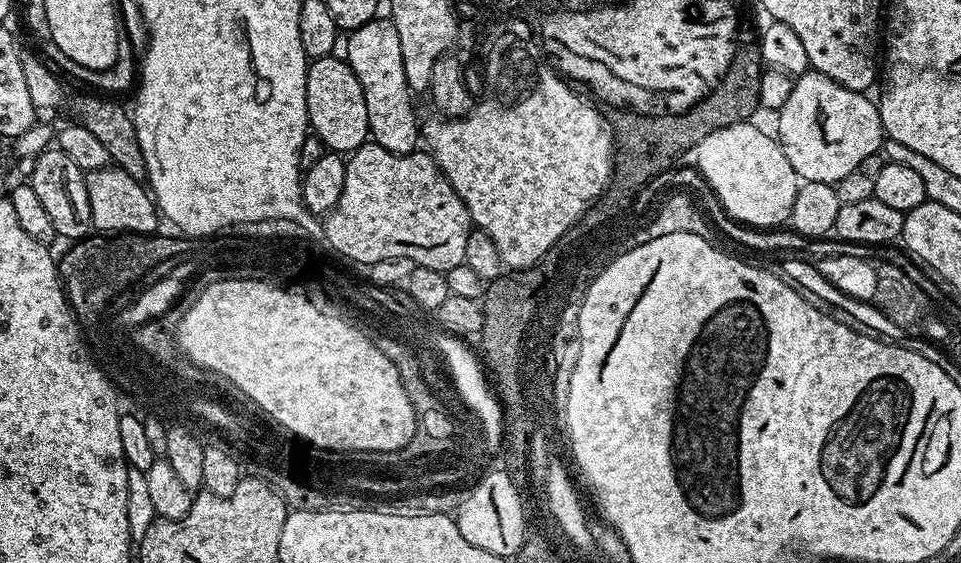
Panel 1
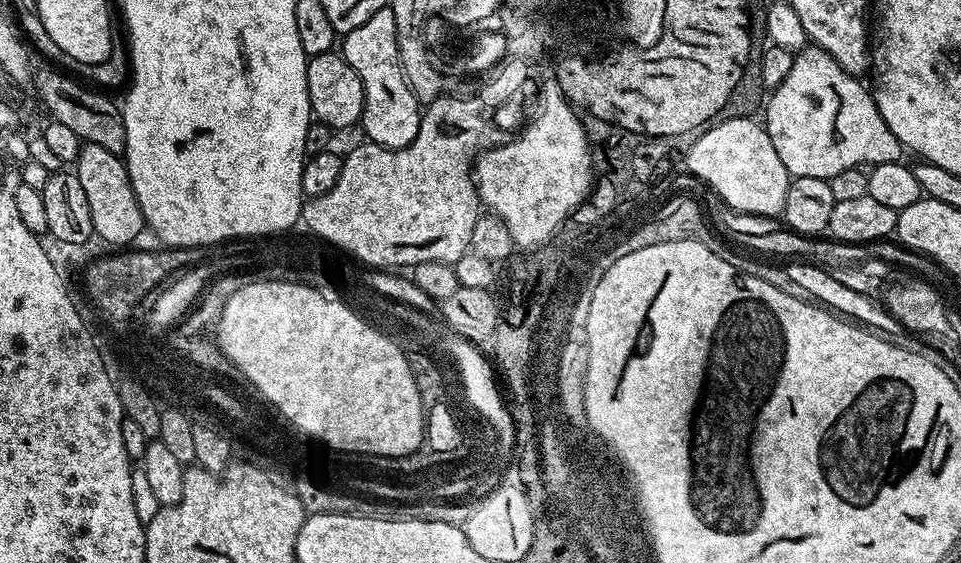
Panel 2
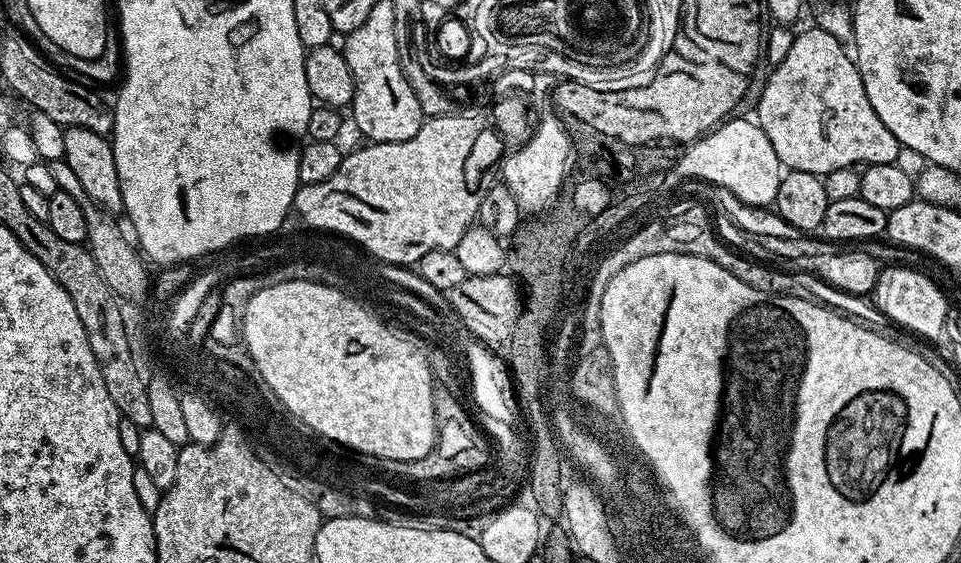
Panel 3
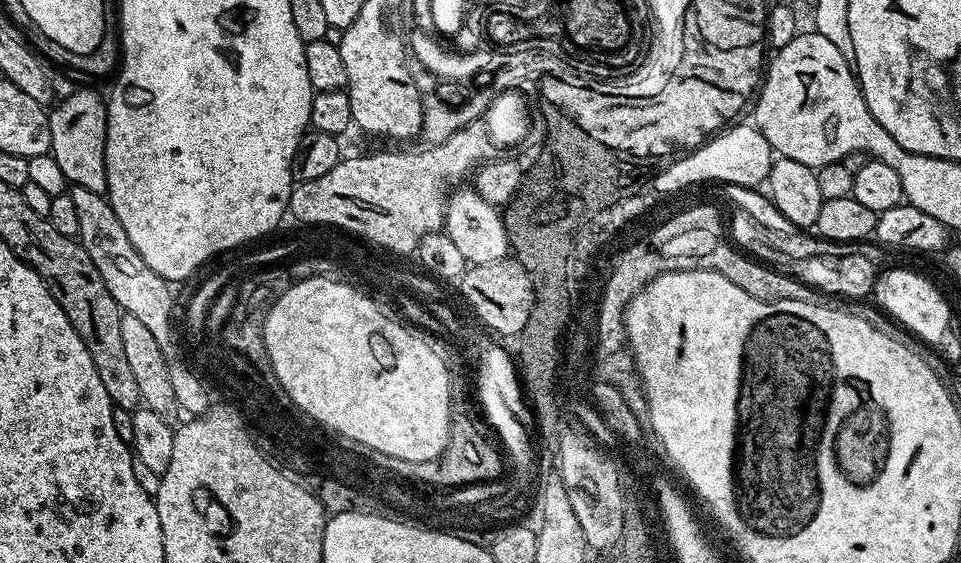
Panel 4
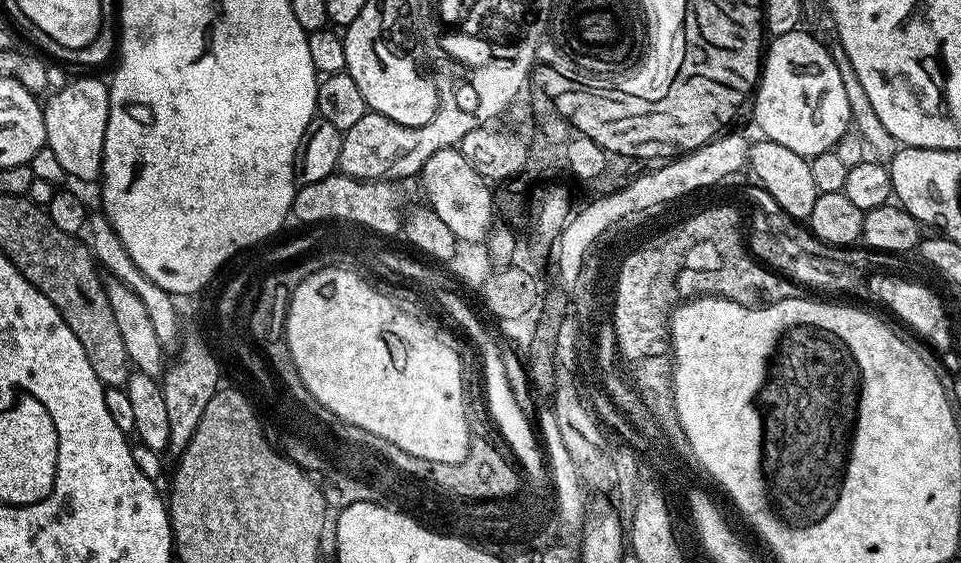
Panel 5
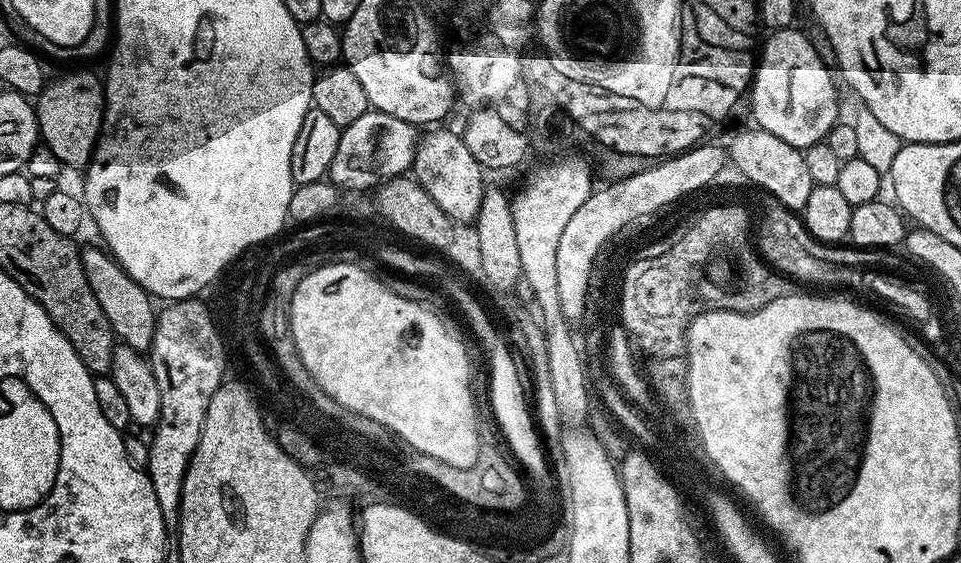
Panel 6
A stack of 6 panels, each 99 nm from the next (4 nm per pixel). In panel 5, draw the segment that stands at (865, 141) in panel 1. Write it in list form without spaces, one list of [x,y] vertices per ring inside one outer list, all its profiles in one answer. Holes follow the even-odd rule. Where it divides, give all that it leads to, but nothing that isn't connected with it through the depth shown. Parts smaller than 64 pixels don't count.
[[[804,31],[782,34],[767,45],[754,101],[756,124],[764,131],[761,133],[786,150],[811,158],[835,149],[839,139],[850,131],[852,115],[846,86],[831,51]]]

